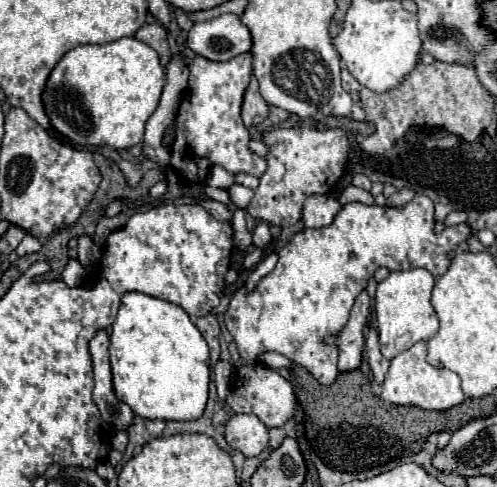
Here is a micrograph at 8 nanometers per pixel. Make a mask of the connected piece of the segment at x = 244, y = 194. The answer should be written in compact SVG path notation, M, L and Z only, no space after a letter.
M232 184L230 188L224 188L228 194L230 194L230 200L238 206L238 208L244 208L250 200L252 200L252 196L254 196L254 190L252 188L246 188L246 186L242 186L242 184Z

